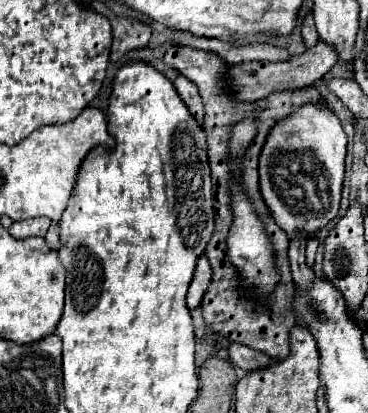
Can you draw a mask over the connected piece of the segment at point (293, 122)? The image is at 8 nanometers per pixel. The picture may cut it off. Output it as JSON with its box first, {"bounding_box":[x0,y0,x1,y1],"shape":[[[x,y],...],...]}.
{"bounding_box":[259,106,347,240],"shape":[[[303,106],[271,130],[259,156],[259,192],[269,214],[289,240],[293,240],[297,232],[305,232],[307,238],[313,238],[337,218],[345,154],[347,136],[343,126],[337,114],[323,106]]]}

